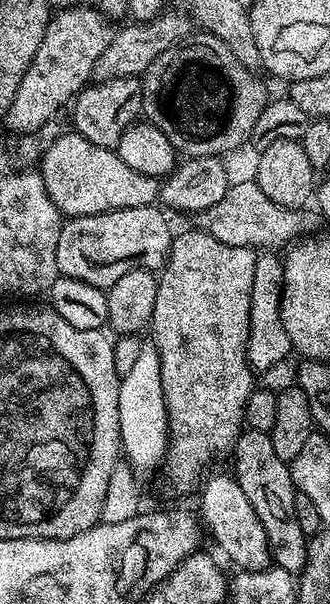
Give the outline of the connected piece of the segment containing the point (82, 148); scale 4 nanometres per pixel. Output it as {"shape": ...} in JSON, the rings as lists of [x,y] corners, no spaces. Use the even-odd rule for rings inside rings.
{"shape":[[[74,132],[61,135],[44,149],[41,173],[53,204],[60,214],[71,218],[141,208],[152,205],[159,197],[160,179],[129,168],[112,147],[98,146]]]}

